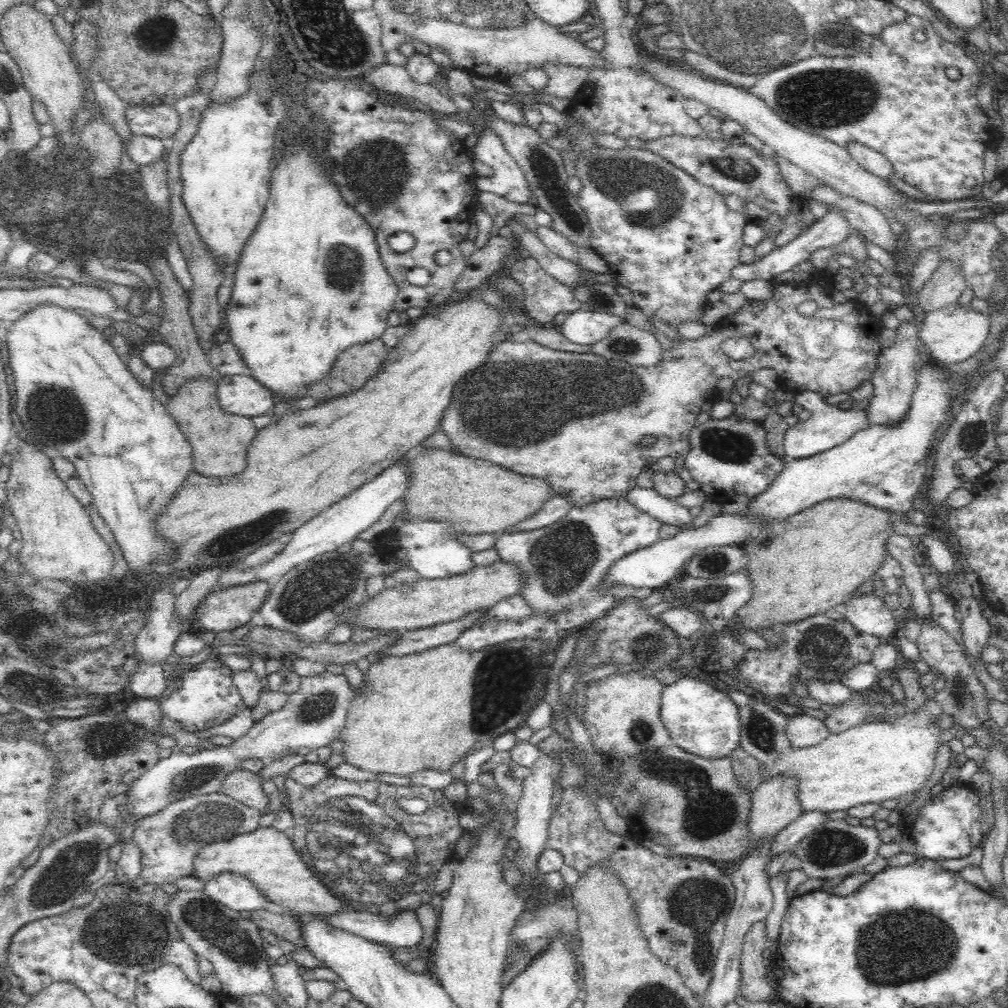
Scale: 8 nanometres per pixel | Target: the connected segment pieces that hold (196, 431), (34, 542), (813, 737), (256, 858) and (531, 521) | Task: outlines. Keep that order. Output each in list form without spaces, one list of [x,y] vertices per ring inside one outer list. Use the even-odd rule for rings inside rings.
[[[190,379],[165,404],[185,434],[193,452],[193,472],[205,477],[222,478],[239,475],[247,467],[247,450],[257,429],[251,417],[225,413],[216,402],[216,384],[212,379]]]
[[[17,441],[19,447],[13,454],[10,477],[7,480],[7,509],[16,520],[16,529],[22,533],[22,547],[18,551],[18,561],[28,572],[28,576],[39,582],[45,580],[72,581],[75,585],[82,583],[96,584],[111,578],[114,567],[114,554],[111,547],[98,534],[83,506],[64,485],[63,480],[52,471],[52,461],[36,445]]]
[[[804,712],[790,716],[785,731],[794,749],[814,746],[829,735],[824,721]]]
[[[273,824],[267,827],[259,825],[252,832],[239,834],[227,841],[204,845],[196,855],[193,874],[205,883],[220,872],[243,874],[255,882],[274,904],[281,906],[282,911],[290,914],[331,915],[350,909],[332,891],[333,886],[324,886],[322,878],[304,862],[299,851],[295,849],[290,834],[280,832]]]
[[[565,494],[554,495],[540,508],[538,514],[534,514],[534,518],[528,518],[528,520],[514,525],[510,528],[510,531],[528,531],[555,524],[556,522],[560,522],[564,516],[568,515],[572,507],[574,505],[570,503],[568,496]]]

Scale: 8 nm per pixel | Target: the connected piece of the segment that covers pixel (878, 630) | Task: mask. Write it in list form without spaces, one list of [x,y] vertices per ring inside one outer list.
[[[872,594],[854,596],[841,608],[846,622],[853,624],[860,632],[881,640],[888,640],[897,630],[897,622],[883,598]]]

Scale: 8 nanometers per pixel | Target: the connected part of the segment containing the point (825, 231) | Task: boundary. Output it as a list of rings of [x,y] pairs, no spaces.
[[[838,209],[826,211],[826,215],[823,215],[823,218],[818,219],[814,224],[810,225],[801,235],[794,238],[794,240],[783,246],[777,246],[772,252],[766,254],[766,256],[756,257],[750,263],[738,262],[732,268],[730,276],[732,278],[738,278],[741,281],[754,279],[773,280],[774,278],[778,278],[782,272],[786,272],[797,265],[800,266],[801,262],[809,260],[810,254],[814,250],[836,246],[844,242],[849,235],[849,229],[848,221],[846,221],[845,216]]]

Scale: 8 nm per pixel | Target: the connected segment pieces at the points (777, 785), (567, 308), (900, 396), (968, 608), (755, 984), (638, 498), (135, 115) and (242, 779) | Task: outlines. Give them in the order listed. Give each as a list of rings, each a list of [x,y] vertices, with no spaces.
[[[774,774],[758,784],[758,789],[753,792],[751,801],[751,813],[748,828],[751,832],[751,840],[754,842],[780,832],[789,822],[796,820],[802,814],[803,808],[800,802],[799,780],[795,776],[783,776]]]
[[[530,255],[526,258],[518,257],[512,261],[509,273],[518,284],[522,285],[522,311],[528,314],[531,322],[544,325],[551,324],[556,314],[560,312],[570,314],[581,309],[581,303],[574,297],[572,288],[556,280],[551,274],[548,274],[547,271],[543,269],[543,266]]]
[[[901,322],[897,328],[894,328],[894,331],[893,345],[882,349],[879,354],[877,367],[871,378],[873,396],[869,400],[869,404],[862,410],[866,413],[868,424],[892,424],[892,422],[900,422],[900,418],[904,418],[916,386],[916,366],[925,359],[925,355],[918,348],[921,340],[917,333],[919,327],[915,322]]]
[[[957,597],[956,610],[963,616],[961,622],[961,632],[963,637],[963,646],[966,653],[974,658],[974,661],[986,665],[982,661],[981,653],[988,645],[988,637],[992,629],[996,626],[993,621],[982,616],[982,610],[978,605],[978,599]]]
[[[764,921],[755,922],[744,939],[739,994],[751,1003],[768,1002],[772,998],[778,997],[777,981],[767,975],[766,959],[762,957],[767,940]]]
[[[637,484],[632,490],[628,490],[622,498],[634,504],[637,510],[651,515],[664,524],[677,527],[688,525],[689,527],[693,520],[689,510],[678,505],[676,497],[662,496],[658,494],[658,491],[651,488],[641,488]]]
[[[166,104],[154,107],[128,105],[125,111],[126,125],[133,134],[167,140],[178,130],[180,115]]]
[[[238,769],[225,778],[220,793],[242,802],[250,808],[263,812],[271,804],[263,791],[263,777],[248,769]]]

